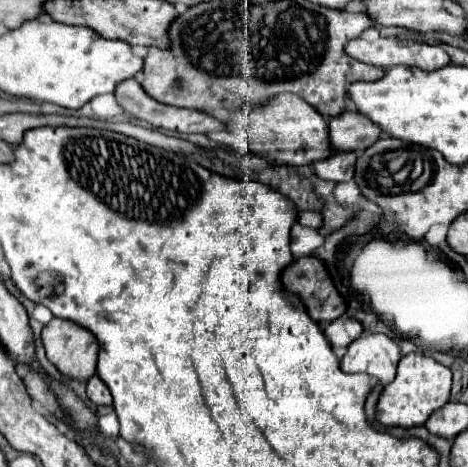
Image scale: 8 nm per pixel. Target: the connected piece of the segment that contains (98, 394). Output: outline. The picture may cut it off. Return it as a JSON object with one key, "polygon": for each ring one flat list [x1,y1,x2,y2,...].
{"polygon":[[93,376,87,382,87,396,95,406,111,406,111,402,113,402,111,392,107,390,107,386,101,382,99,376]]}

